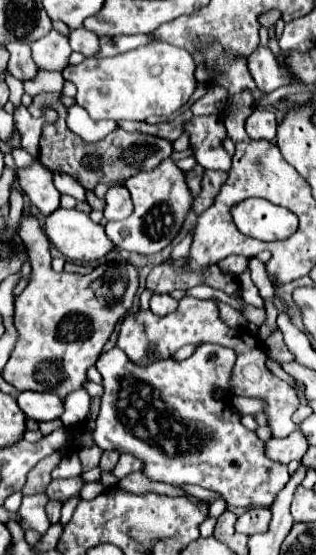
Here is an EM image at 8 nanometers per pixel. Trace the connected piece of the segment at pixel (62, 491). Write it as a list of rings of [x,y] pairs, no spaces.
[[[53,479],[47,487],[46,494],[52,500],[67,501],[71,497],[80,497],[83,481],[77,479]]]

